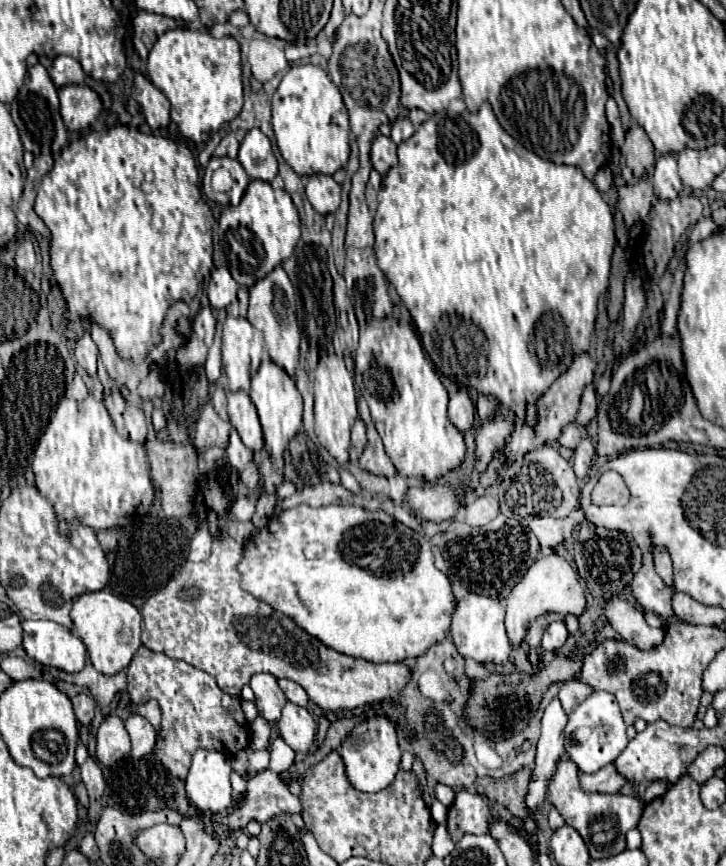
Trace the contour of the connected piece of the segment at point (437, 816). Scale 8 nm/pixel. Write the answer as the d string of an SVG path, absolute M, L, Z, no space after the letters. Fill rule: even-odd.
M438 799L432 801L430 811L432 811L432 819L434 819L438 825L446 825L446 807L444 807Z

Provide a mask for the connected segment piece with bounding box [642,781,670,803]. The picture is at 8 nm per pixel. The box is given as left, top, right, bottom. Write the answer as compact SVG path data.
M656 781L656 783L648 785L648 789L646 789L646 791L644 791L644 795L642 795L644 803L650 803L652 799L660 797L668 787L670 787L670 783L668 783L668 781Z

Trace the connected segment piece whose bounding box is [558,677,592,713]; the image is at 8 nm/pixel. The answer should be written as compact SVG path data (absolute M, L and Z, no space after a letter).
M574 677L574 679L570 679L570 681L566 681L566 683L560 685L558 697L560 697L562 707L566 709L566 713L570 713L570 711L572 711L580 701L584 701L590 693L592 693L592 687L590 687L588 683L584 683L584 681L580 681L578 677Z

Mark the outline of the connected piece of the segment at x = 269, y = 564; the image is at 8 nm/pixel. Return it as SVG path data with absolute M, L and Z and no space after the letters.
M298 505L282 511L244 543L238 573L246 593L294 619L300 629L326 647L370 663L398 663L406 657L424 655L428 647L444 639L456 607L448 577L434 567L430 541L386 511L368 511L360 505L318 509Z

